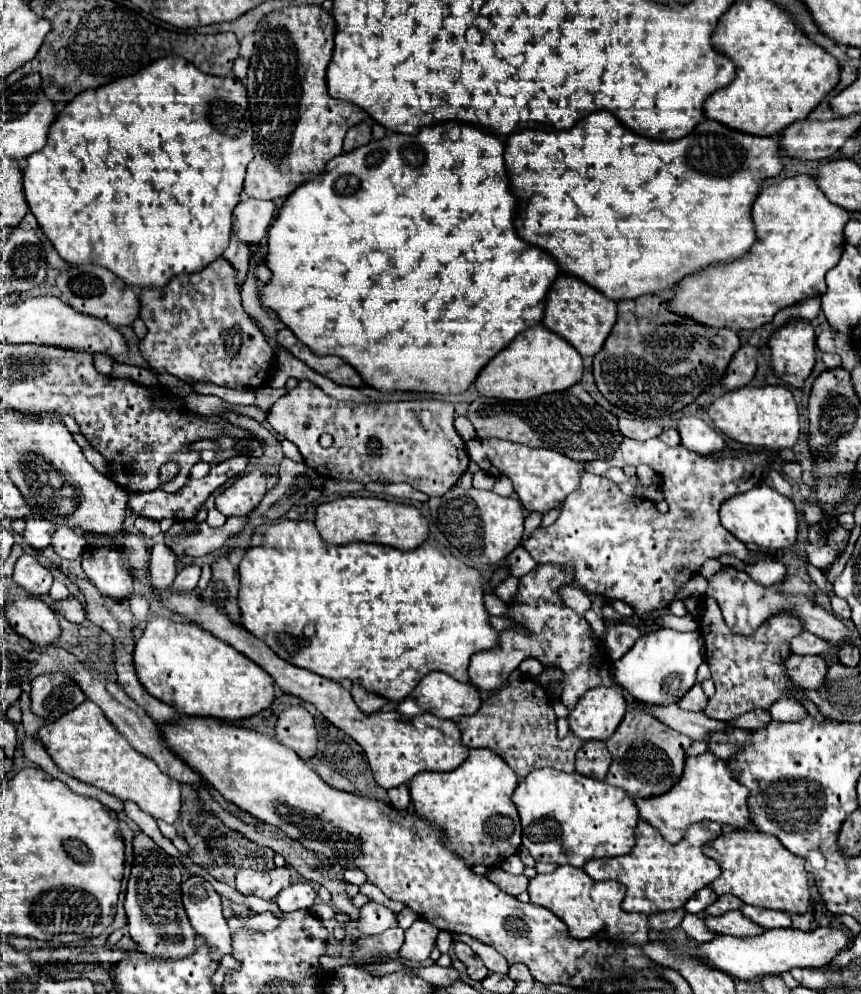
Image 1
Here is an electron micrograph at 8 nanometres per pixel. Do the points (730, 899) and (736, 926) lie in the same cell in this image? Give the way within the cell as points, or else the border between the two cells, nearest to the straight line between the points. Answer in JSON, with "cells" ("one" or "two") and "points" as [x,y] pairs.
{"cells":"two","points":[[704,913],[711,915],[722,915],[726,912],[740,910]]}

